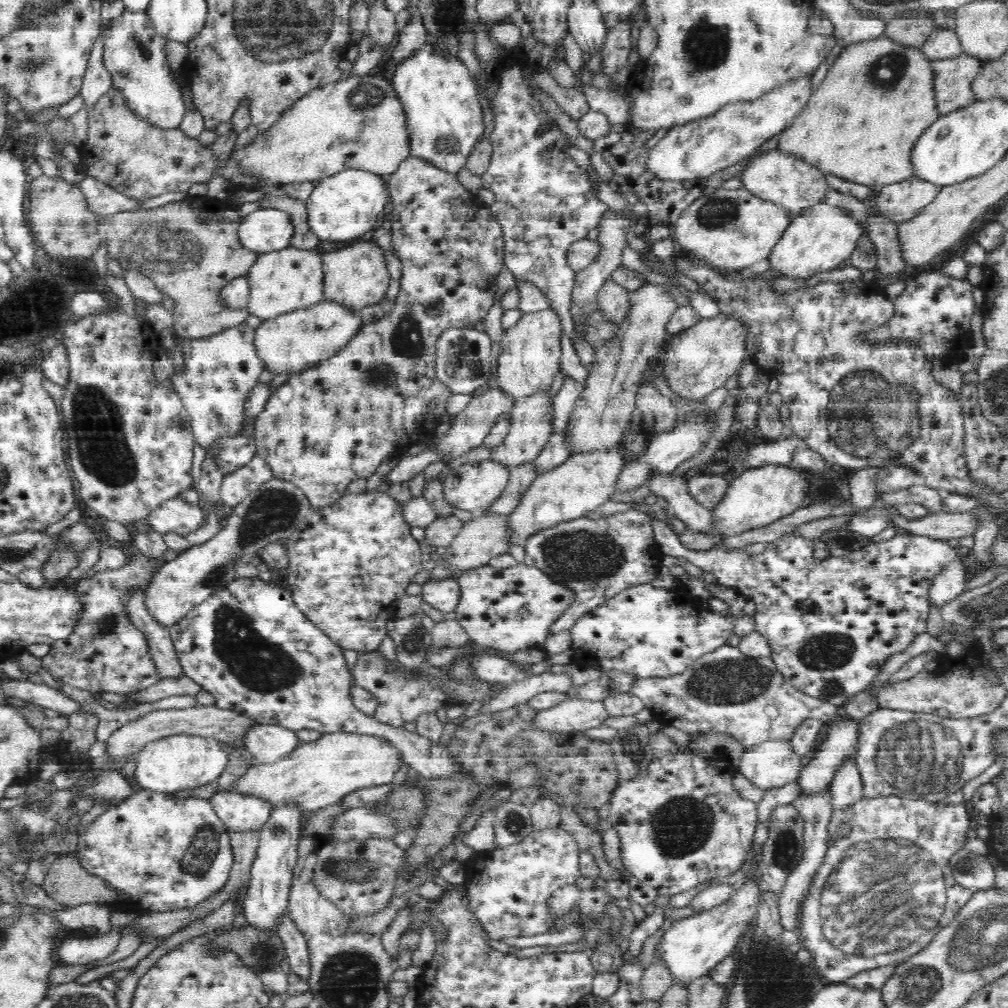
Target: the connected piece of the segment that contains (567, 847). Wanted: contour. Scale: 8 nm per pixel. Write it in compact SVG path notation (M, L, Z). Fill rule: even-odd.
M561 827L534 830L522 844L502 850L485 850L464 862L469 910L489 938L536 936L549 928L546 899L559 888L574 884L581 875L578 856L581 850L572 835Z

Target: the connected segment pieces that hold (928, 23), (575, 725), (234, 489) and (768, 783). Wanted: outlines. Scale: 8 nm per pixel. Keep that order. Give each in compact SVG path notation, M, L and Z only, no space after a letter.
M906 16L906 18L896 18L892 24L886 25L883 37L904 49L922 52L934 28L932 18Z
M566 699L552 710L540 710L536 725L552 732L596 730L613 717L612 713L608 713L604 702L576 702Z
M254 456L246 468L226 476L222 481L219 497L223 512L232 511L238 504L242 504L251 492L258 490L261 484L272 479L271 468L268 468L263 458Z
M764 743L750 751L744 751L738 771L754 788L758 788L762 794L766 794L766 792L778 790L798 779L801 770L800 760L794 756L790 744Z

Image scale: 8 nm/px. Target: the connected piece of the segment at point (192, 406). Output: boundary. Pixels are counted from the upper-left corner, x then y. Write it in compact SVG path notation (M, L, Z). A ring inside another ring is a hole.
M242 324L239 328L228 330L222 335L214 336L208 340L179 340L186 366L184 373L174 374L170 386L178 392L184 403L187 413L190 415L193 439L202 447L209 445L216 437L238 433L241 412L245 396L258 384L258 377L263 368L256 360L253 351L254 331Z

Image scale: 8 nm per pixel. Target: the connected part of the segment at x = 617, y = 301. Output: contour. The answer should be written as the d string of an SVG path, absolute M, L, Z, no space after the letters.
M611 277L602 286L598 296L597 312L610 327L620 327L626 320L631 307L629 293L624 287L614 283Z

